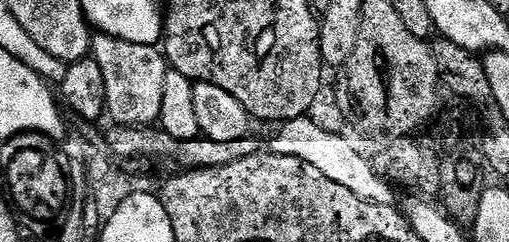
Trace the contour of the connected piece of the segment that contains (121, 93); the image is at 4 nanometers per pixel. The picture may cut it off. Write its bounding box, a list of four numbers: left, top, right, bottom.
[91,34,171,128]

